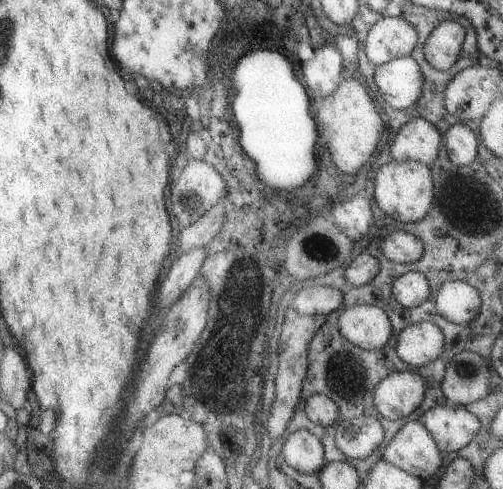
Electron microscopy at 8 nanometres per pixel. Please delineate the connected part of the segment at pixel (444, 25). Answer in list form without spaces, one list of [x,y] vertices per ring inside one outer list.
[[[442,21],[422,45],[424,59],[436,71],[448,71],[460,57],[464,37],[464,29],[456,21]]]

